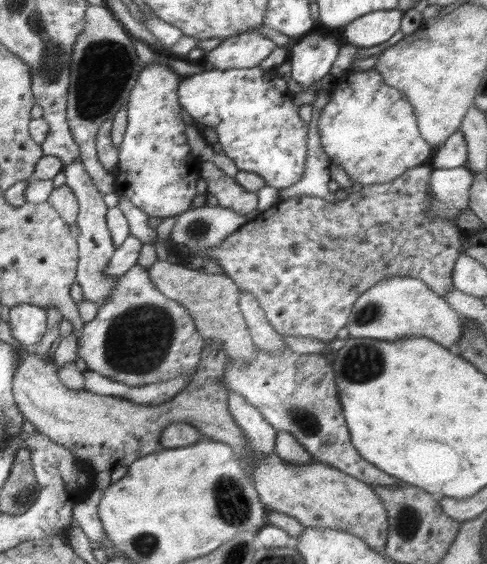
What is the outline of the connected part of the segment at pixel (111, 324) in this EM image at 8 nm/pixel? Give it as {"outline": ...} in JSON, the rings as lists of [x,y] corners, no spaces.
{"outline":[[[140,260],[120,276],[116,287],[112,289],[112,295],[99,305],[97,316],[84,324],[76,353],[77,359],[82,359],[88,370],[92,369],[102,376],[123,381],[129,386],[140,387],[172,380],[180,374],[190,376],[190,372],[197,370],[200,363],[204,340],[202,334],[196,330],[188,309],[156,289],[150,281],[147,268]]]}

